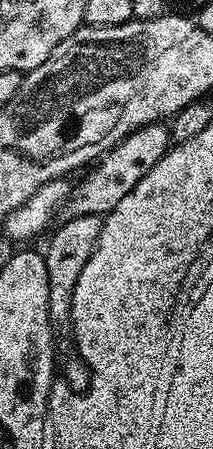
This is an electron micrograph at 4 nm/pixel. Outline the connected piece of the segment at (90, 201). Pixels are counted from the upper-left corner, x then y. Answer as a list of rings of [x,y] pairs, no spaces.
[[[162,122],[138,127],[133,133],[126,135],[116,147],[106,152],[86,172],[88,175],[76,187],[73,187],[65,200],[66,214],[68,216],[98,215],[100,217],[110,215],[117,201],[121,201],[121,197],[128,195],[133,185],[137,185],[137,181],[141,181],[141,177],[145,177],[145,173],[149,173],[149,169],[153,169],[153,165],[157,165],[161,157],[165,157],[172,143],[171,132]]]

